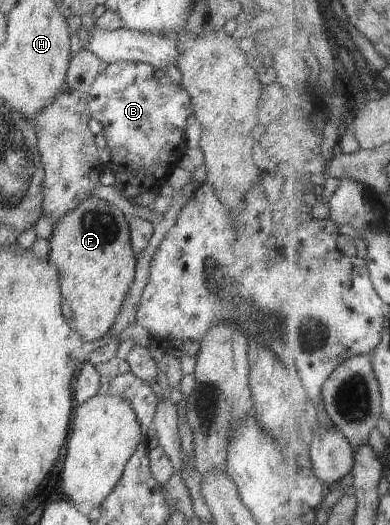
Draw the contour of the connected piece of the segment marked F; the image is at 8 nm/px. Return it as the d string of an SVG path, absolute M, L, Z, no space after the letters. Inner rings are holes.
M85 198L75 209L61 216L53 227L50 247L46 251L48 260L57 268L60 275L60 288L63 300L71 306L75 331L81 339L91 342L108 333L121 309L124 297L134 280L136 256L131 242L128 217L102 198Z

